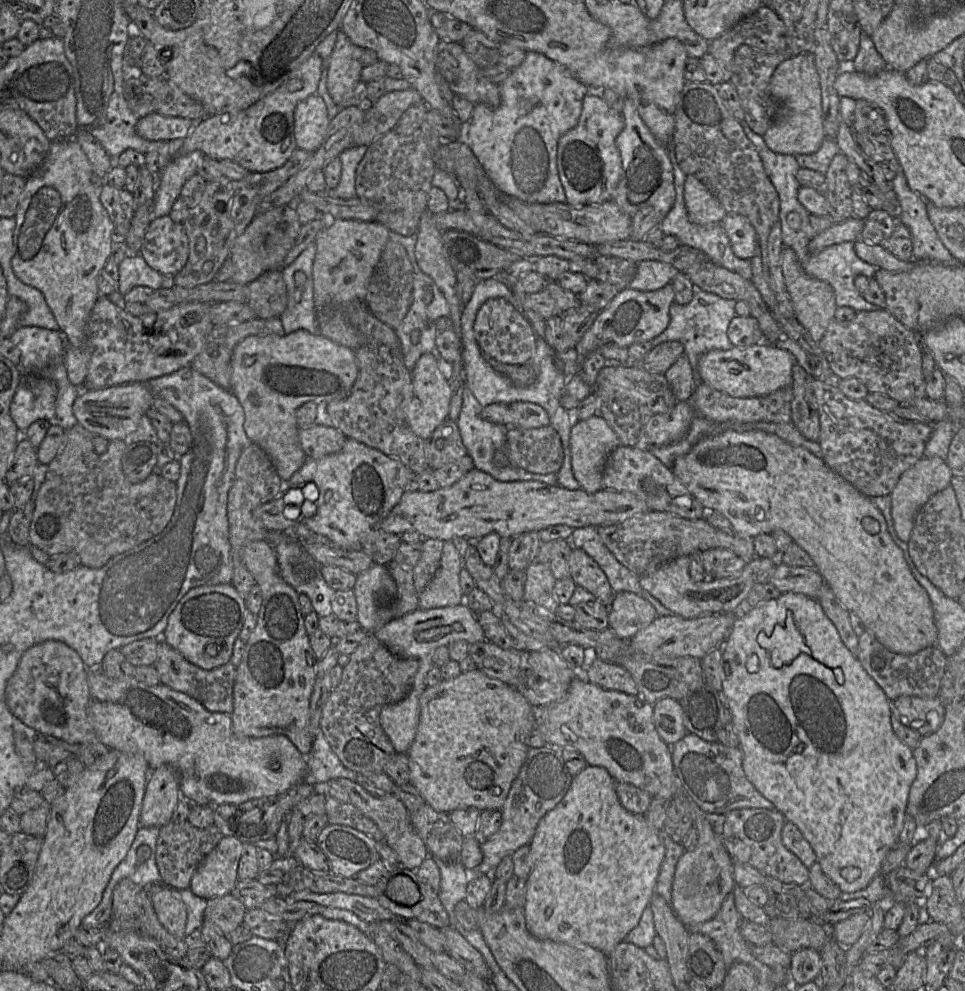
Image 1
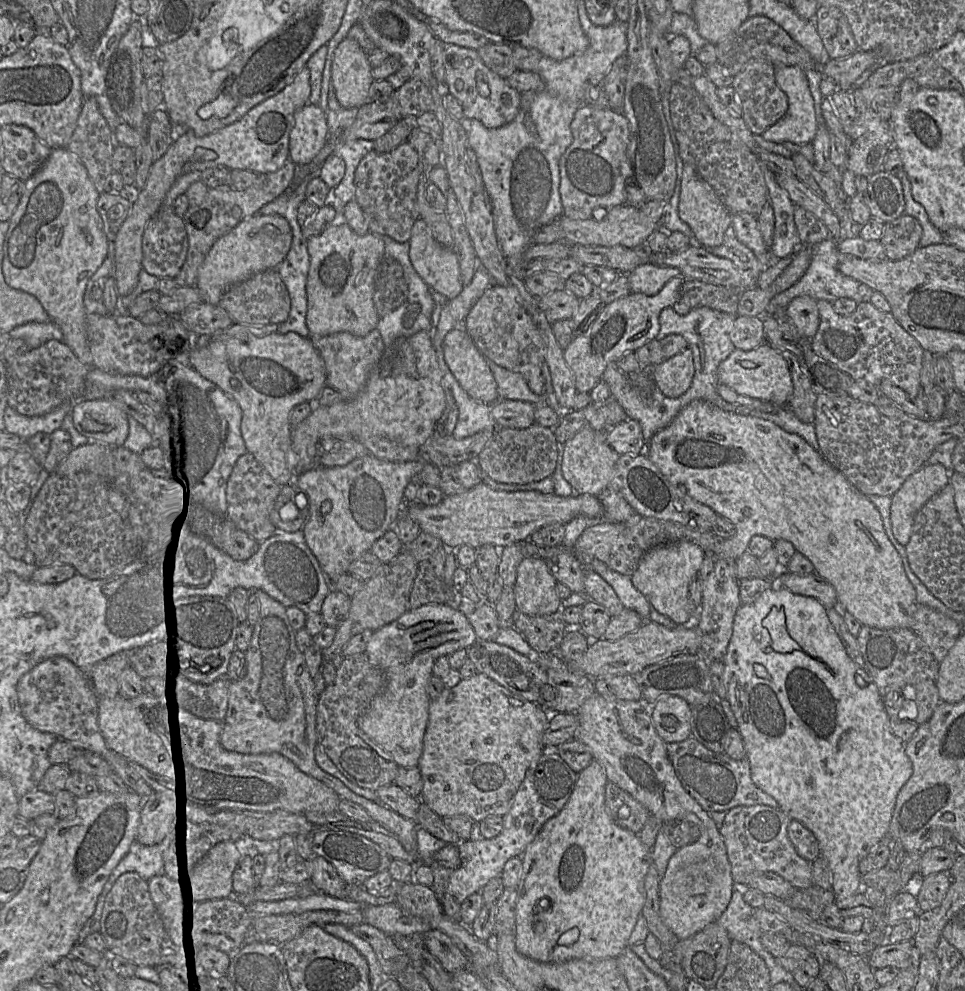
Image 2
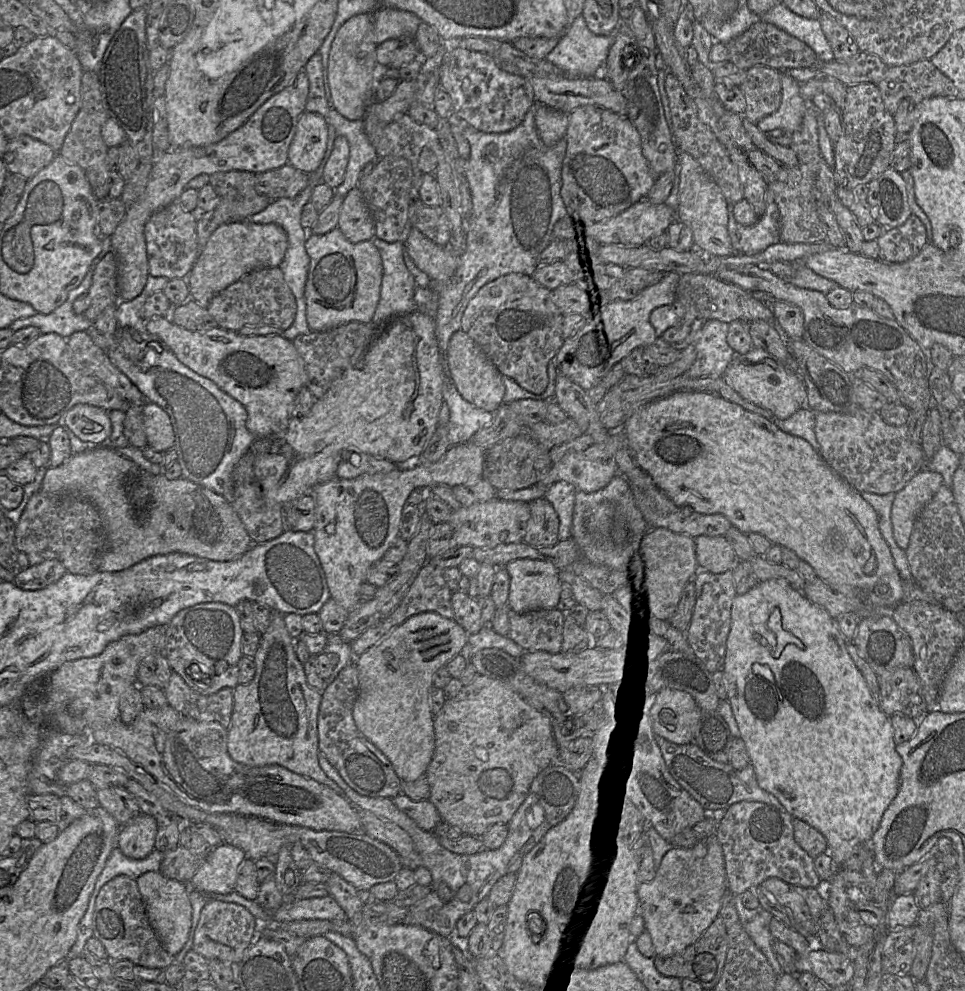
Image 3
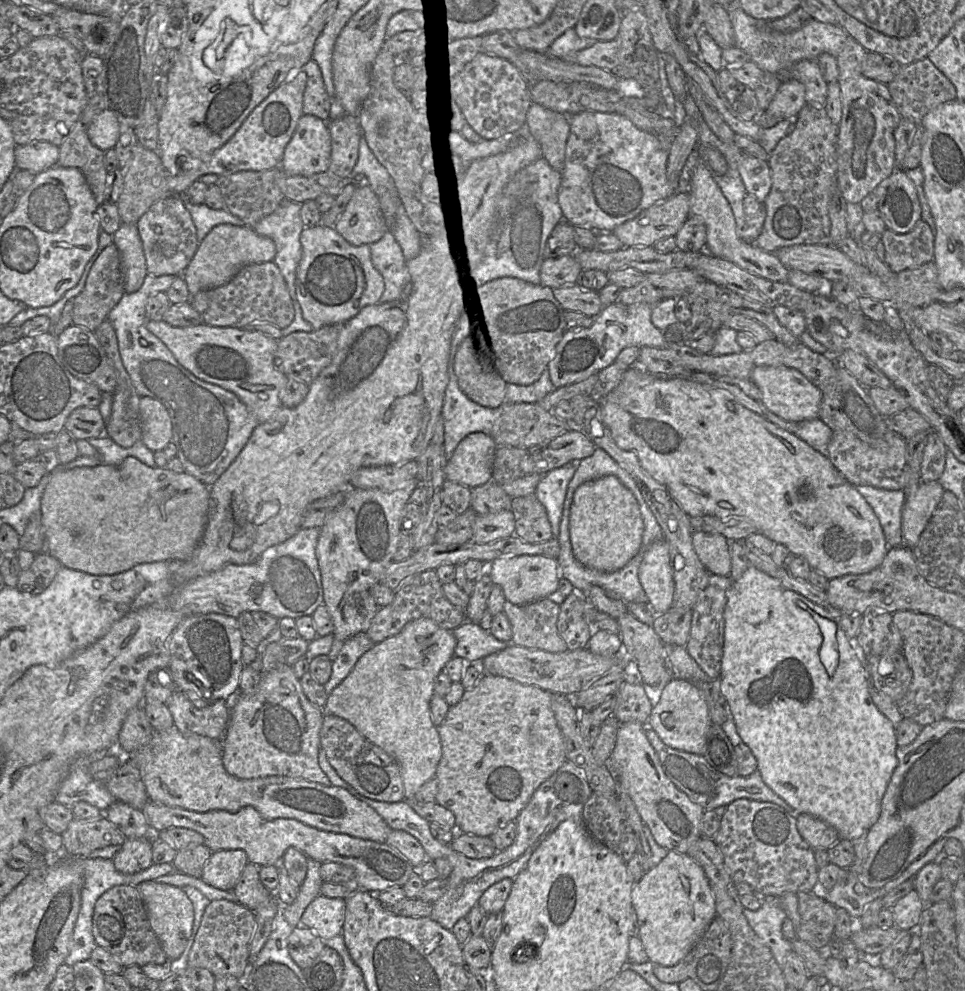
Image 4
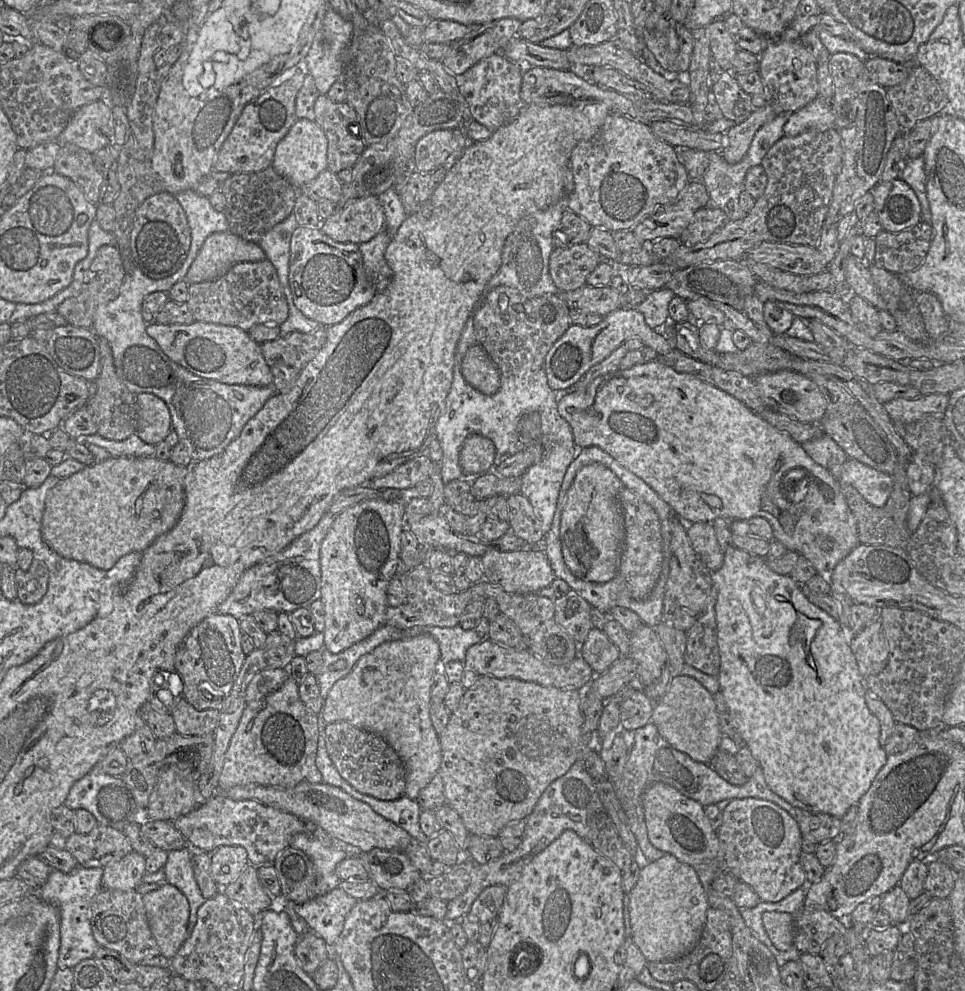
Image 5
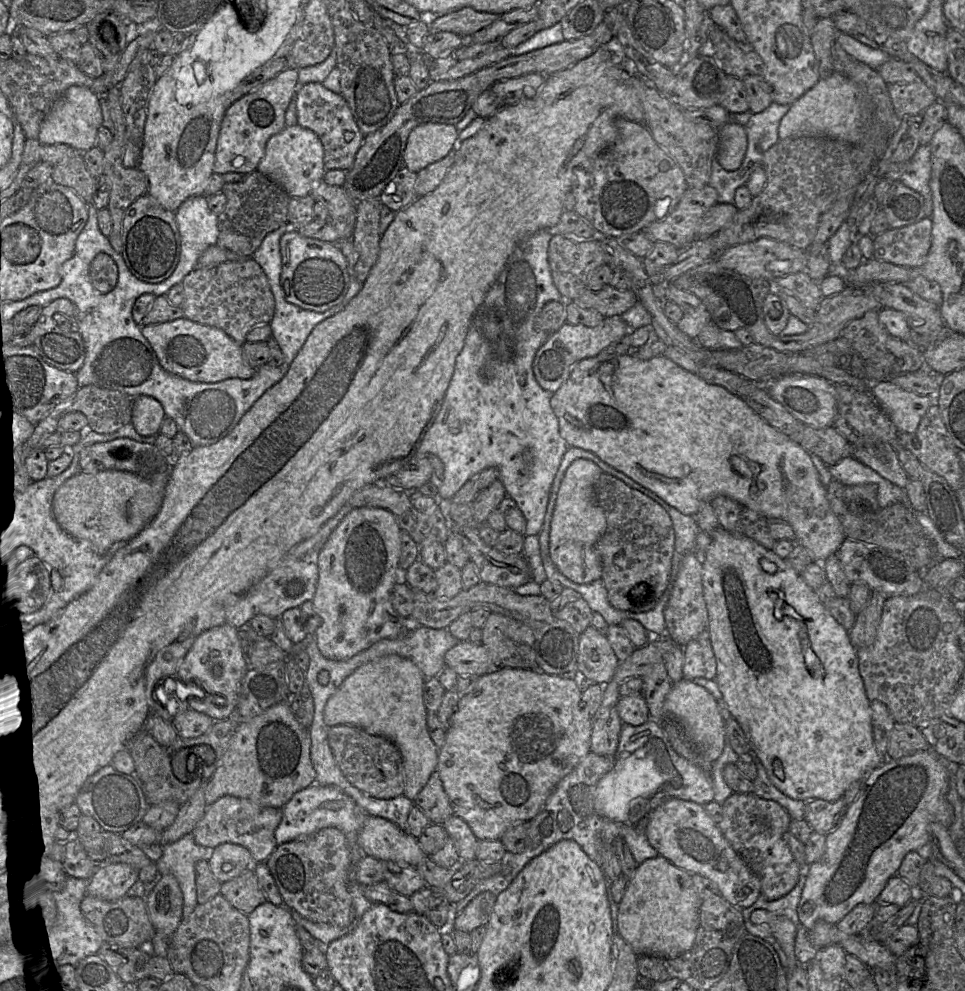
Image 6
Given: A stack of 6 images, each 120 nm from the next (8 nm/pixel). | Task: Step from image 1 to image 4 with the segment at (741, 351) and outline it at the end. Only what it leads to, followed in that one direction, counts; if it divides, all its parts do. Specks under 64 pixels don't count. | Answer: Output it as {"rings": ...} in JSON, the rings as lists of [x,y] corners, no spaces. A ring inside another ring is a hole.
{"rings":[[[759,366],[752,370],[750,380],[760,390],[766,408],[783,420],[799,423],[818,418],[822,392],[799,371],[786,366]]]}

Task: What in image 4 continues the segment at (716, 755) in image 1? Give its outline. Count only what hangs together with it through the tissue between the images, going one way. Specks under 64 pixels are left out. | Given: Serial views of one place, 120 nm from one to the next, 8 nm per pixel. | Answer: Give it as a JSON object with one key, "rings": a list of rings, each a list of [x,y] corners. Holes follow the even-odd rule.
{"rings":[[[646,727],[645,735],[657,753],[667,778],[680,791],[685,793],[692,802],[699,804],[705,811],[714,810],[719,806],[727,807],[737,799],[746,798],[759,802],[772,802],[795,818],[800,814],[798,810],[788,805],[763,782],[758,769],[748,777],[741,777],[739,775],[729,777],[713,769],[703,755],[692,754],[668,747],[660,740],[653,729]]]}

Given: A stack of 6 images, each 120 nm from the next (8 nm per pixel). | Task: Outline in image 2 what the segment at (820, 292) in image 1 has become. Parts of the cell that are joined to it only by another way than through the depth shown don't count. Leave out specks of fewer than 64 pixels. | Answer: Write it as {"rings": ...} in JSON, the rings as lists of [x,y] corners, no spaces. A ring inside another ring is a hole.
{"rings":[[[806,295],[796,297],[784,311],[802,337],[810,340],[817,333],[820,316],[816,299]]]}

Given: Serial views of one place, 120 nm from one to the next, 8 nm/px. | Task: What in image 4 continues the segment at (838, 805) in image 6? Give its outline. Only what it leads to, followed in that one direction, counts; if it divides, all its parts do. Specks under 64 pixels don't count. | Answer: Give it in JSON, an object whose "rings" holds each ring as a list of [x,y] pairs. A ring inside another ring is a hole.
{"rings":[[[800,813],[796,818],[796,826],[800,836],[813,851],[828,850],[839,840],[832,826],[810,814]]]}

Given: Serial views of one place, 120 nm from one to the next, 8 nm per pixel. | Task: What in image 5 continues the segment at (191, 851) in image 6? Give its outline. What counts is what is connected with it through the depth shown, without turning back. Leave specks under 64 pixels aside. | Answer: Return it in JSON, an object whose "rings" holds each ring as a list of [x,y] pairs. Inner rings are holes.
{"rings":[[[189,844],[180,850],[169,851],[167,861],[163,867],[165,881],[175,886],[188,900],[190,914],[187,938],[191,935],[197,923],[198,909],[206,901],[194,877],[192,868],[193,854],[194,849]]]}

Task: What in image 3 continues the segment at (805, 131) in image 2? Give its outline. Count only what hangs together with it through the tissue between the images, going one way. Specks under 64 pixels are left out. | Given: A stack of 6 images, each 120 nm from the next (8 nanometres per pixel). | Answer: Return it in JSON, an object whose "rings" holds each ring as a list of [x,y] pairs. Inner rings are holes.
{"rings":[[[787,73],[781,75],[782,99],[776,112],[761,119],[756,126],[764,133],[774,129],[790,132],[798,130],[808,109],[807,102],[800,95],[800,83]]]}

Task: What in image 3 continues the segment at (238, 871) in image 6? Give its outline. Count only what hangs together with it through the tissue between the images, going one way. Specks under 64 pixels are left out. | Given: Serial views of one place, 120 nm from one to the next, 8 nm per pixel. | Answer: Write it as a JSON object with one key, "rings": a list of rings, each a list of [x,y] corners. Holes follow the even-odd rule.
{"rings":[[[221,843],[210,851],[188,884],[199,892],[229,894],[235,889],[238,868],[245,858],[242,849]]]}

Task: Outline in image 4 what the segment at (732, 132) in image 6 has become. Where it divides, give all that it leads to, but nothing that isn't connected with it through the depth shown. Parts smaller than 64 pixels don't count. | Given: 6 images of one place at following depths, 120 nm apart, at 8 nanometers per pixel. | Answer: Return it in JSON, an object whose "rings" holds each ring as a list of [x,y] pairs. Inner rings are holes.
{"rings":[[[787,79],[781,82],[764,112],[771,118],[784,120],[795,117],[805,104],[804,84],[796,79]]]}

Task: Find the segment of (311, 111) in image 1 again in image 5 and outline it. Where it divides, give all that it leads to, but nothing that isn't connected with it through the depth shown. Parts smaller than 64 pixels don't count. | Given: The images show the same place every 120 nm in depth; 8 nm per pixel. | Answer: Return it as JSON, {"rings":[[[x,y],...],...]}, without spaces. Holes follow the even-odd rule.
{"rings":[[[298,119],[278,143],[271,167],[299,189],[327,169],[327,149],[328,141],[322,128],[314,120]]]}

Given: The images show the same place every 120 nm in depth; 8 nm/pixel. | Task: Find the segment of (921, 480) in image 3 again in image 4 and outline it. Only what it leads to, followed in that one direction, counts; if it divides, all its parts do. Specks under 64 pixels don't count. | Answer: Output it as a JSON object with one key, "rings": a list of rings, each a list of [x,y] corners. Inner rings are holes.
{"rings":[[[939,481],[920,482],[914,495],[909,495],[904,503],[901,516],[903,544],[909,549],[918,543],[941,496],[943,487]]]}

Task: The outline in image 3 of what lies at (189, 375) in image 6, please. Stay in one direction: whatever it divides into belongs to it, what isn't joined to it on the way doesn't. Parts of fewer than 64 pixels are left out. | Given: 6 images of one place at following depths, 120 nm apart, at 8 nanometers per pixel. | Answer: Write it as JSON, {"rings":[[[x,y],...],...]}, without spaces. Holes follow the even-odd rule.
{"rings":[[[170,315],[147,320],[146,329],[149,333],[159,336],[181,363],[212,380],[221,390],[244,406],[248,414],[246,427],[255,440],[283,432],[287,428],[291,405],[307,381],[303,360],[292,341],[281,335],[246,336],[220,327],[191,331],[175,325],[170,320]]]}

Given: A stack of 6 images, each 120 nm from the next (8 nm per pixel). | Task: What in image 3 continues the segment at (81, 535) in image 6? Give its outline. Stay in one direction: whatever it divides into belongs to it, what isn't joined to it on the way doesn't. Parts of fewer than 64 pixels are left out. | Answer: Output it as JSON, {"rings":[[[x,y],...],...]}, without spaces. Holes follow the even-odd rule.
{"rings":[[[109,444],[72,454],[60,466],[48,467],[41,490],[48,494],[78,496],[97,508],[105,536],[105,548],[99,558],[99,571],[102,572],[121,571],[146,558],[176,552],[213,561],[230,561],[239,558],[254,545],[231,503],[223,496],[182,477],[169,480],[162,473],[153,475],[142,471]],[[139,499],[146,503],[146,513],[137,511],[134,502]]]}

